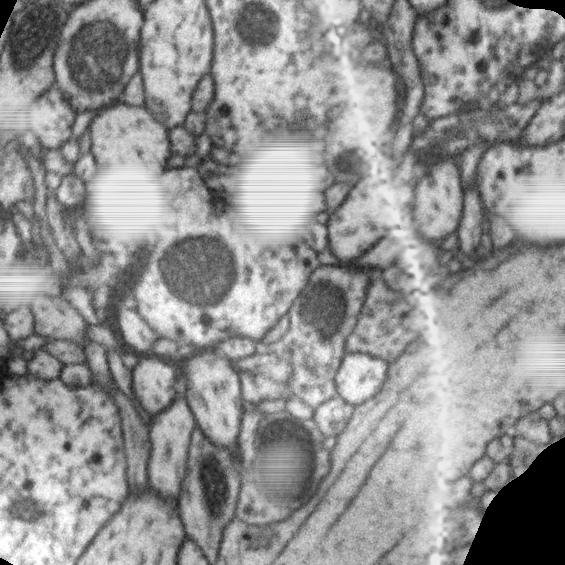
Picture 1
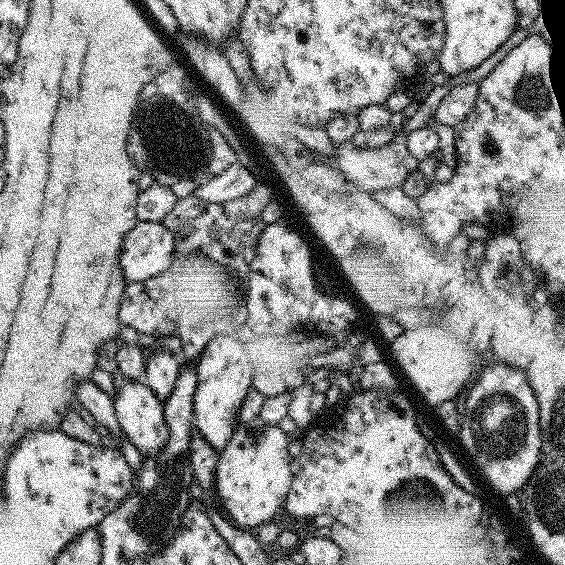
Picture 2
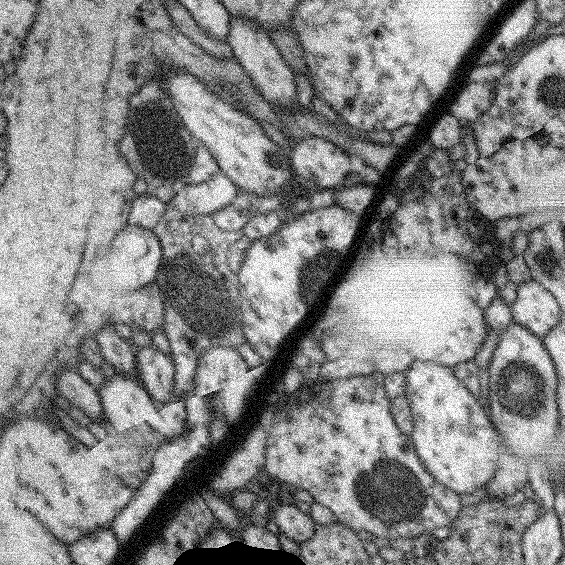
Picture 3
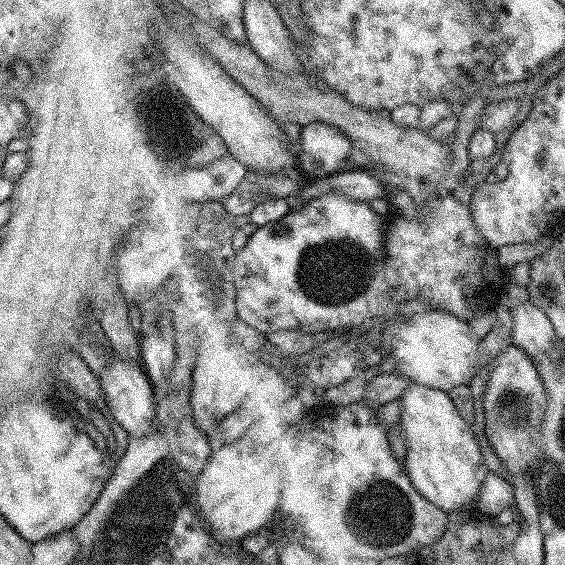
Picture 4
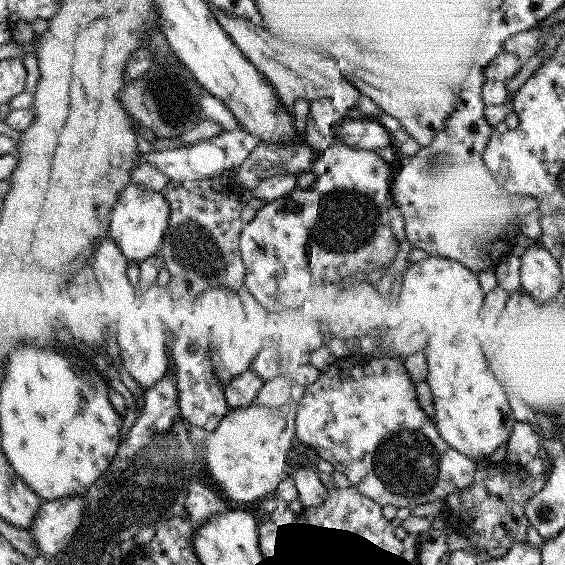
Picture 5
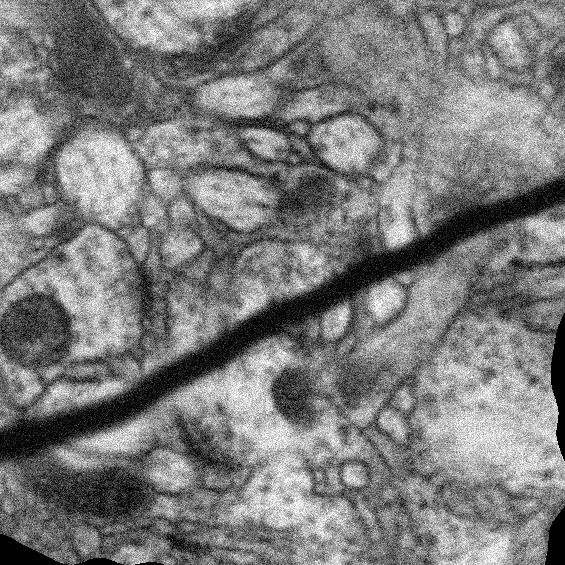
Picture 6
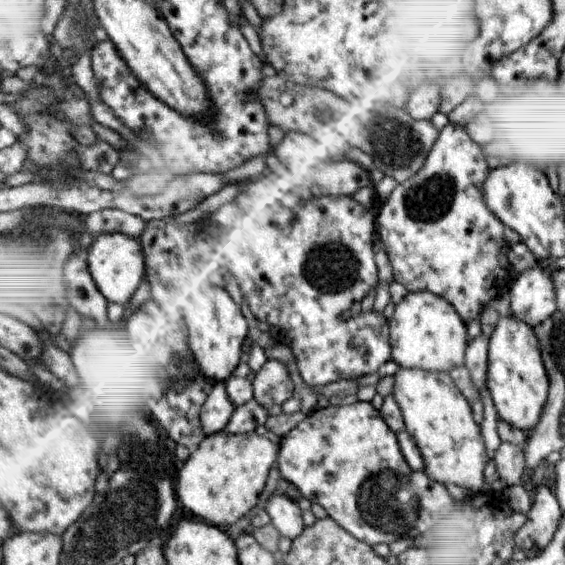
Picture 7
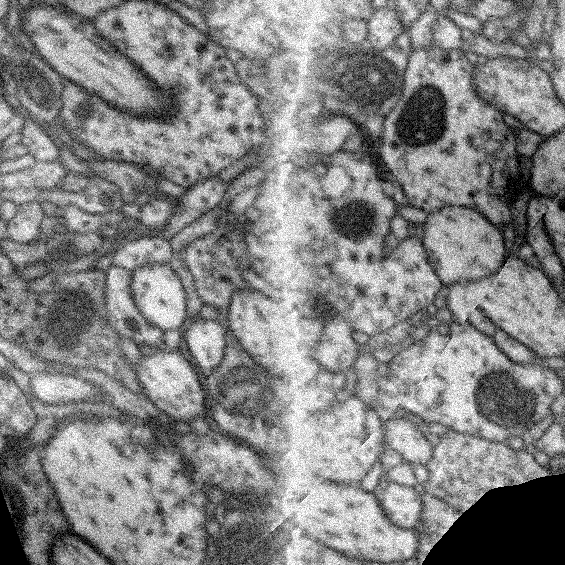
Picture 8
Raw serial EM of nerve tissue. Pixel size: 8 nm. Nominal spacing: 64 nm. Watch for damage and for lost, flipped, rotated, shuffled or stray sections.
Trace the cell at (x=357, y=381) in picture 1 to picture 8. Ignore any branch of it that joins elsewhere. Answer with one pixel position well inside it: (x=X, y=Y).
(x=160, y=288)

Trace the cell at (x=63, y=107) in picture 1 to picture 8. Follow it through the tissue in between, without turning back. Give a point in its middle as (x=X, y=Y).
(x=556, y=170)

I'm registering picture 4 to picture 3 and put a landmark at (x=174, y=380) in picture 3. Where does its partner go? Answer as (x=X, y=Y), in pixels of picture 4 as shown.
(x=176, y=372)

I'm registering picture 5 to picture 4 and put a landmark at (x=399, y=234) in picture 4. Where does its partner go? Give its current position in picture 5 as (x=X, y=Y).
(x=410, y=183)

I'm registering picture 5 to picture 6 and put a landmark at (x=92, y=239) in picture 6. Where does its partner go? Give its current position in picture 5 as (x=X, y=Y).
(x=307, y=424)

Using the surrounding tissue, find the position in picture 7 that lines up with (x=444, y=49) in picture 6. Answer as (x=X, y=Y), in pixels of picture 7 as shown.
(x=2, y=192)

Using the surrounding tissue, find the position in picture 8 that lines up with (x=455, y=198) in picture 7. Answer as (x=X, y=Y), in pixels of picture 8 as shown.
(x=448, y=109)

